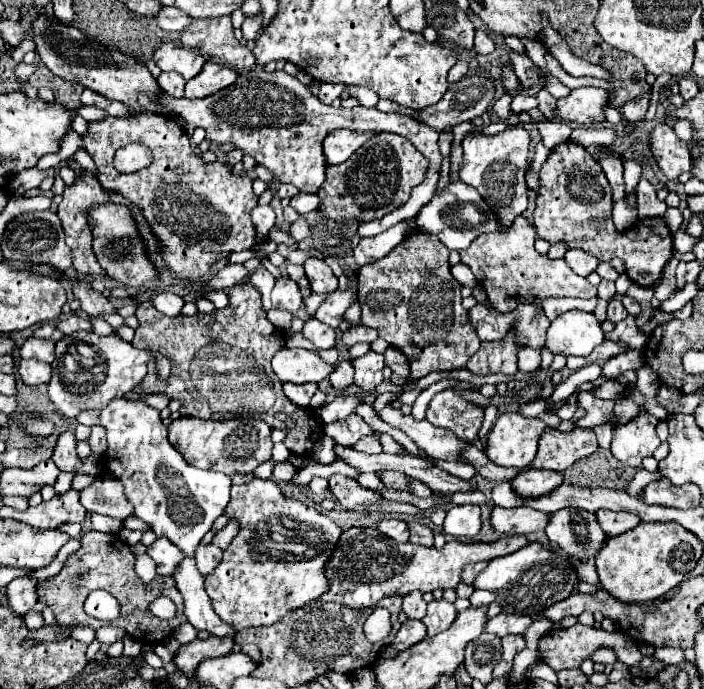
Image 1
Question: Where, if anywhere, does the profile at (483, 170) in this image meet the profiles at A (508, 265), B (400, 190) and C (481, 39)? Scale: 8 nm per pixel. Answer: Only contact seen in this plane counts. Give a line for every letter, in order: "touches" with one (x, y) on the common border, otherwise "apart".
A: touches (511, 223)
B: apart
C: apart

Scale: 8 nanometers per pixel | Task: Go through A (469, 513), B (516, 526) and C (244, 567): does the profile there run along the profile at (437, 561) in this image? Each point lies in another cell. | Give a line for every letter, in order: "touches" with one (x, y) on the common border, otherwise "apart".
A: touches (459, 539)
B: touches (514, 534)
C: touches (324, 566)

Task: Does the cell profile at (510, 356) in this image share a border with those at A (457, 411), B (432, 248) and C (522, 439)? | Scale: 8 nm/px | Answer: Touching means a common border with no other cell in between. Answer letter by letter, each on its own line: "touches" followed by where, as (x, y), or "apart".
A: apart
B: touches (472, 354)
C: apart

